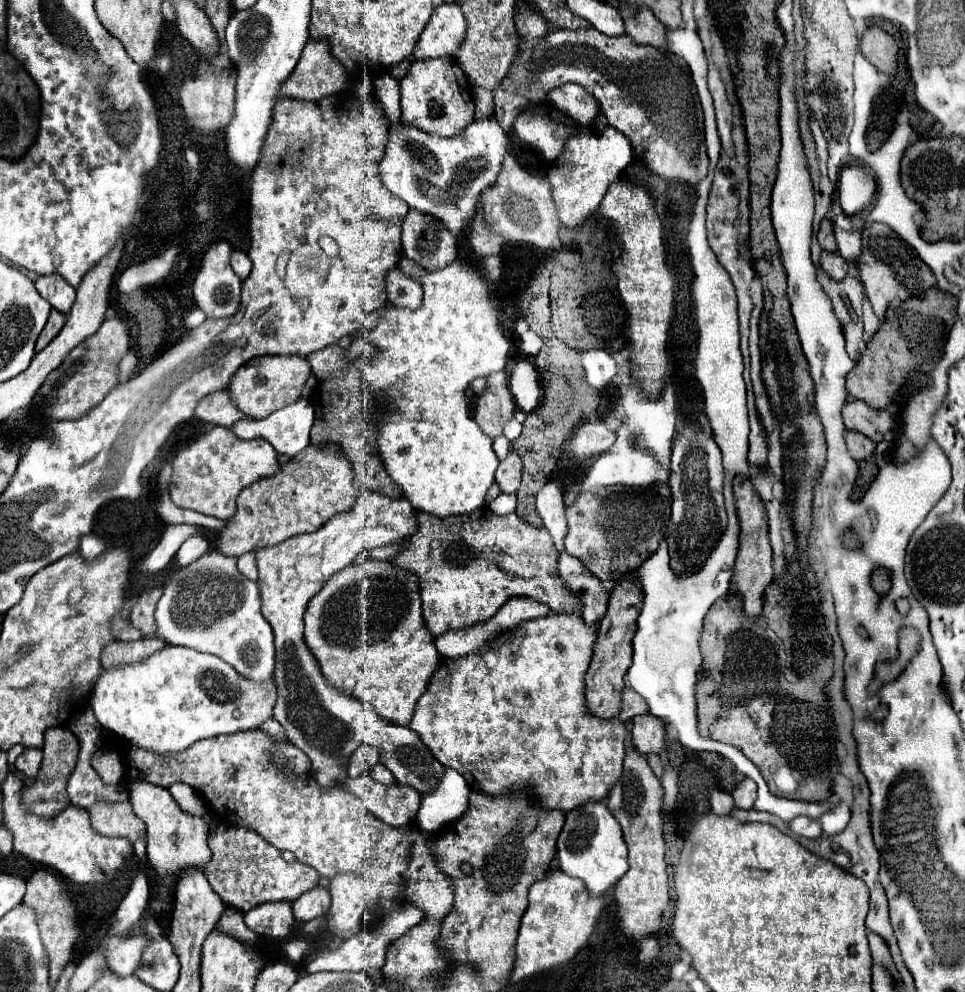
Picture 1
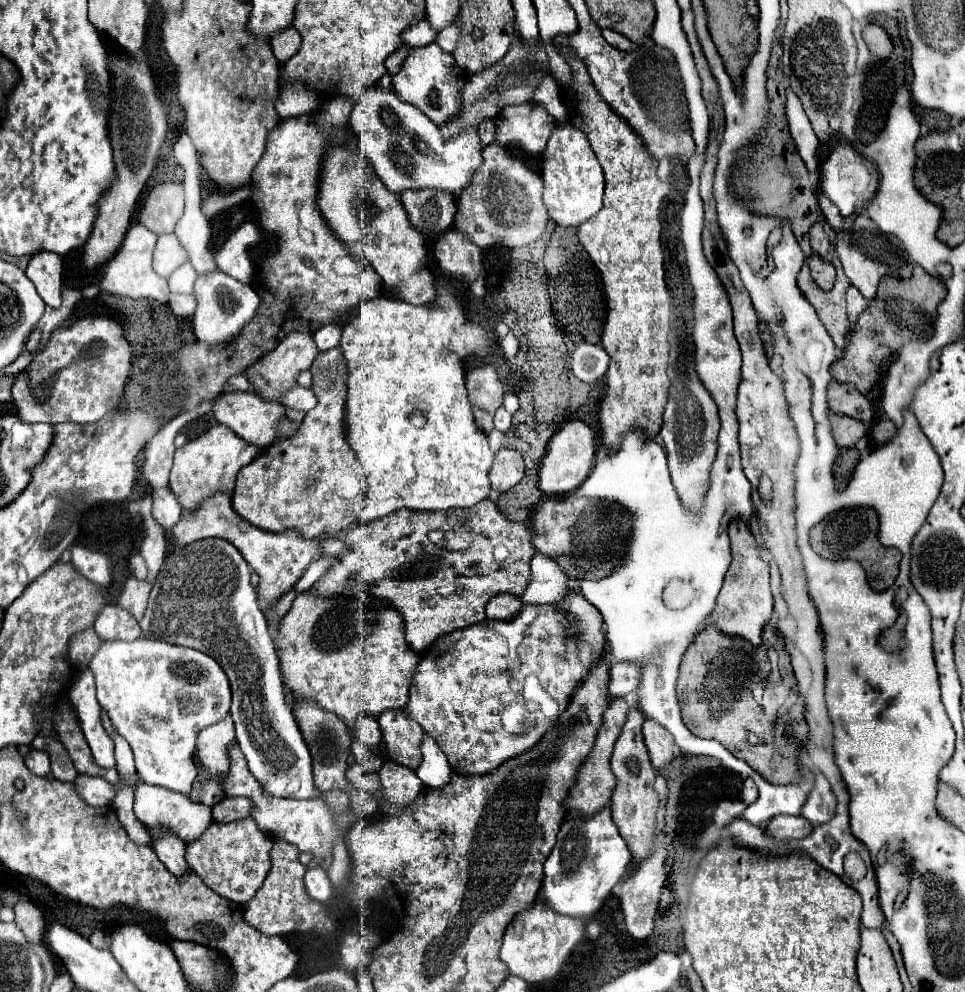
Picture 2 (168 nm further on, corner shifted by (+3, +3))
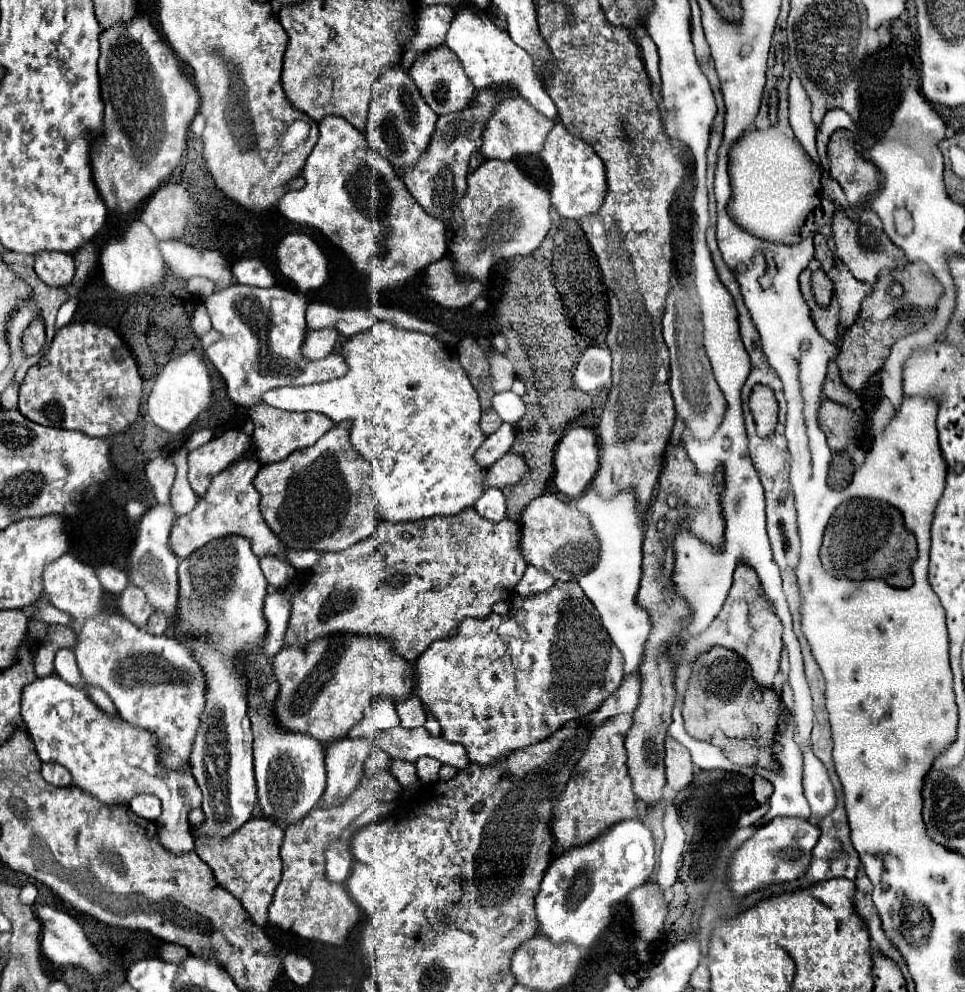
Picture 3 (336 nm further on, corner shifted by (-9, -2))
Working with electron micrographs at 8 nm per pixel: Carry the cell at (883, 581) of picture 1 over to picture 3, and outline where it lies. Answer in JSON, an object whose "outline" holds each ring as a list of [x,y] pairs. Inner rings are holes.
{"outline":[[[854,498],[838,506],[826,526],[820,548],[822,566],[832,576],[846,576],[850,580],[882,578],[894,588],[908,588],[912,584],[910,566],[916,556],[916,540],[908,530],[904,530],[902,514],[886,502],[866,498]]]}

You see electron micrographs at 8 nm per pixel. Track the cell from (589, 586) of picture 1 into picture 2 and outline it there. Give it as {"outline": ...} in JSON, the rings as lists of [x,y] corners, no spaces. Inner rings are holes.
{"outline":[[[536,553],[530,561],[530,583],[522,593],[524,603],[556,603],[564,599],[570,587],[570,579],[560,573],[556,561]]]}

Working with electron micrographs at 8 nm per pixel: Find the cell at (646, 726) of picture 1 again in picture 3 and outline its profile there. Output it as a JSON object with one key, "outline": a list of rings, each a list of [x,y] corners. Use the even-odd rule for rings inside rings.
{"outline":[[[666,736],[664,746],[666,746],[666,780],[668,780],[668,788],[678,792],[692,780],[694,768],[692,768],[690,752],[670,736]]]}

